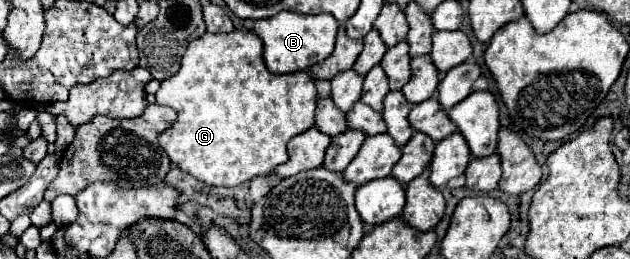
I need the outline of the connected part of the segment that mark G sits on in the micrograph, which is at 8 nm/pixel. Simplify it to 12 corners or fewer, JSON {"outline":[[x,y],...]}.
{"outline":[[242,29],[188,43],[158,135],[206,185],[288,161],[314,125],[306,71]]}

